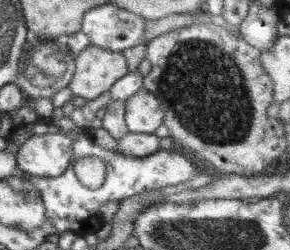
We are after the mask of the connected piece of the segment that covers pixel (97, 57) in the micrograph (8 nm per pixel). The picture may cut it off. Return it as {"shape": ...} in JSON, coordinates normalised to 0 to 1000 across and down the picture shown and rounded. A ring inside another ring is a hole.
{"shape":[[[310,176],[259,232],[259,284],[231,352],[262,388],[324,400],[441,292],[421,212]]]}

